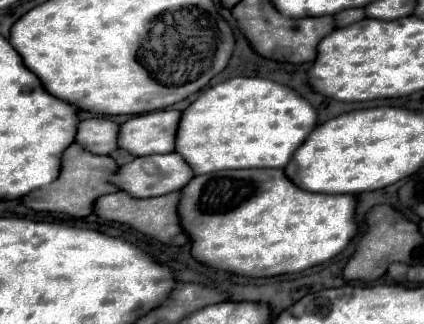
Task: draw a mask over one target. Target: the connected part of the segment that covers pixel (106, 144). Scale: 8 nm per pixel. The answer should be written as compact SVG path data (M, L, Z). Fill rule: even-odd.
M92 117L78 123L76 143L94 155L108 155L116 149L118 125L106 117Z

